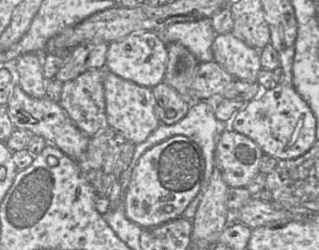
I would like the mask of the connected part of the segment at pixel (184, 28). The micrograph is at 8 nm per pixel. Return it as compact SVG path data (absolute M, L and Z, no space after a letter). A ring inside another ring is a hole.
M203 18L197 21L177 22L167 26L162 32L156 32L166 43L179 43L186 47L199 62L213 61L212 43L216 36L210 18Z

